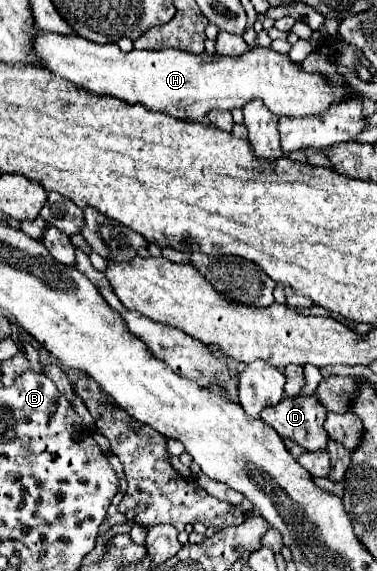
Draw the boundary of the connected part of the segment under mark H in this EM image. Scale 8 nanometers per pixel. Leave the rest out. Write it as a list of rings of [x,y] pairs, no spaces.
[[[39,31],[33,39],[33,53],[43,69],[71,81],[89,95],[109,95],[127,103],[139,103],[183,121],[199,121],[211,109],[231,111],[251,99],[261,99],[275,115],[317,115],[347,93],[345,89],[331,87],[319,73],[301,71],[301,65],[293,63],[287,55],[263,47],[235,59],[209,53],[191,55],[173,47],[123,53],[117,43],[101,45],[77,35]]]

